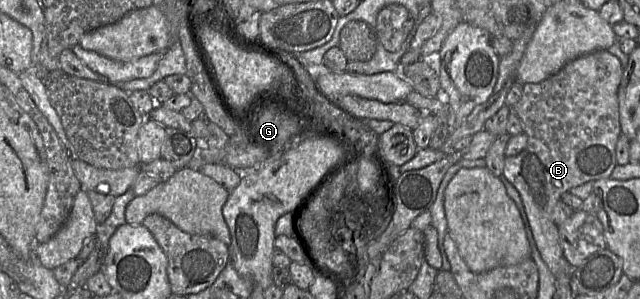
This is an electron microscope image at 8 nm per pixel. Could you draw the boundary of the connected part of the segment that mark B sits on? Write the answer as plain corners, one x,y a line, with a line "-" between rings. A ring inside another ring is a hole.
598,50
578,56
577,58
567,62
556,74
543,80
542,82
524,84
521,98
512,106
513,111
517,114
522,123
523,133
527,135
528,139
527,145
522,152
516,156
505,158
503,174
501,177
504,177
518,191
535,245
541,255
542,260
545,262
555,278
557,278
557,276
567,276
568,278
572,278
575,271
575,267
569,264
562,253
563,250
559,240
559,229
552,219
552,211
555,205
559,200
561,200
562,195
573,187
585,184
587,182
593,182
595,180
611,178
614,168
618,165
615,150
617,141
622,134
619,116
618,88
621,83
623,71
624,66
622,65
619,58
611,54
608,50

